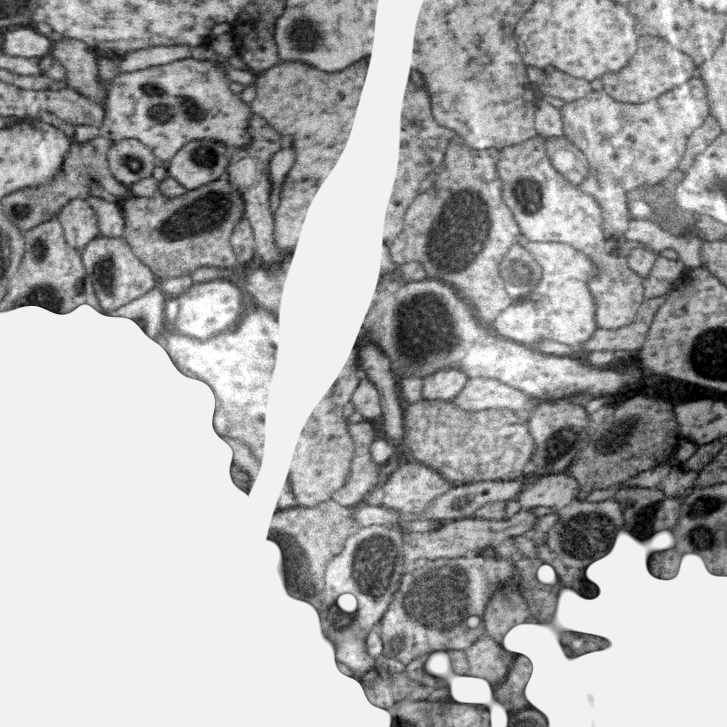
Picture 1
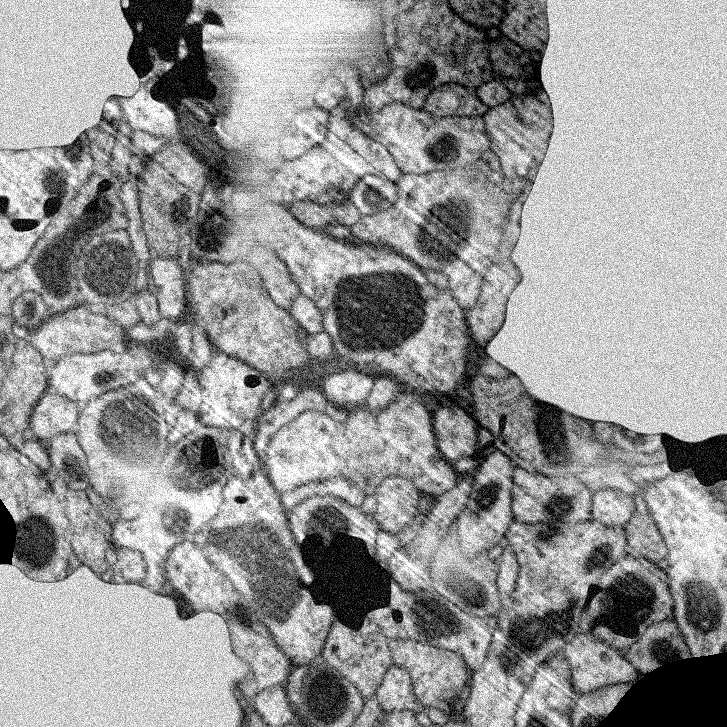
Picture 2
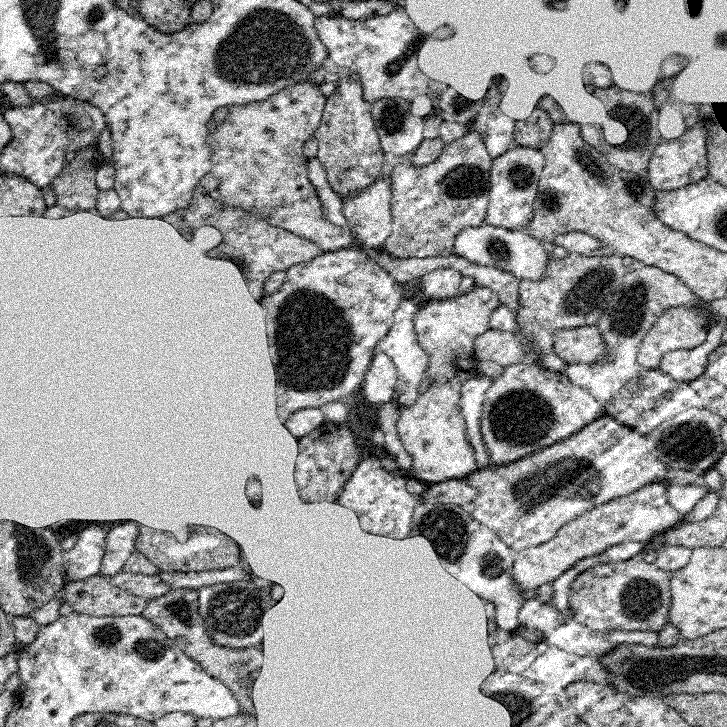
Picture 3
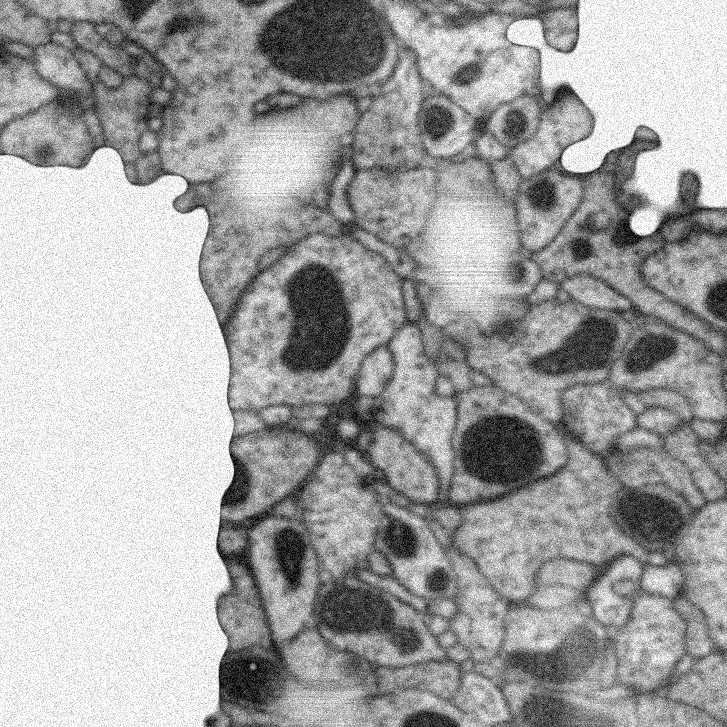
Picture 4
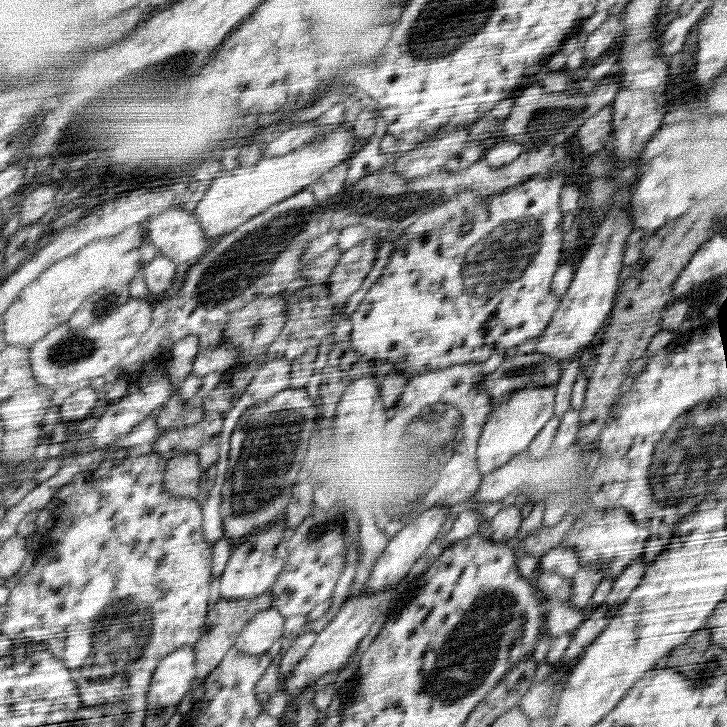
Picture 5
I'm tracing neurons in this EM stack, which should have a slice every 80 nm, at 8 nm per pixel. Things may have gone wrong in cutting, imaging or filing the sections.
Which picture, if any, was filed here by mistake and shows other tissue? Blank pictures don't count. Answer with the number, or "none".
5

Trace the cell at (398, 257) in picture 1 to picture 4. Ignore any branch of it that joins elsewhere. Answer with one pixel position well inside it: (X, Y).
(237, 221)

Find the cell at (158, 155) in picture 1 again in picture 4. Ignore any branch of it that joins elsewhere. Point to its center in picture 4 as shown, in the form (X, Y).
(480, 62)

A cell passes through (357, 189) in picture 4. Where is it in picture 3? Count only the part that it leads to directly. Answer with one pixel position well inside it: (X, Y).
(371, 215)

